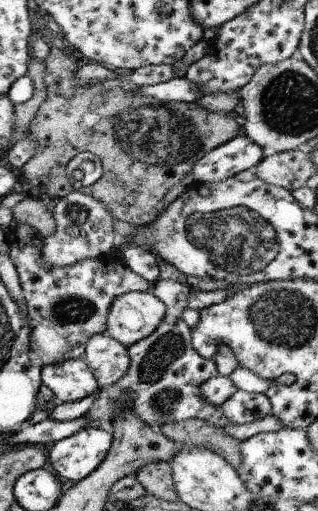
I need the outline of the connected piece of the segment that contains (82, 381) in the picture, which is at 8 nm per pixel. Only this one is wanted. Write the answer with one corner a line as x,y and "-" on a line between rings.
84,358
65,360
55,365
43,365
41,379
64,403
82,400
99,390
96,377

